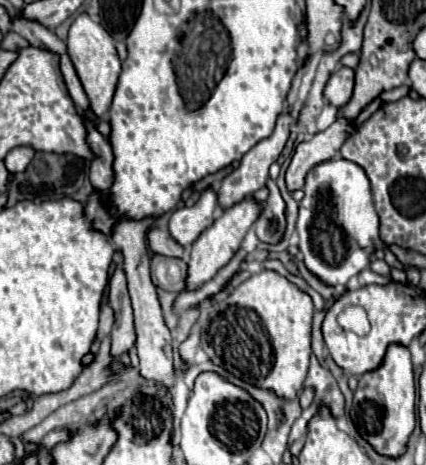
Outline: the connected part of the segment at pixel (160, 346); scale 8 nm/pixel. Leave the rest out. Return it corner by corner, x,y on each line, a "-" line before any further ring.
120,218
116,222
116,230
112,230
112,242
114,246
124,254
124,272
128,278
128,292
132,298
132,308
134,308
134,328
136,328
136,348
138,348
138,358
140,358
140,374
146,380
152,380
162,386
174,386
176,384
176,374
174,374
174,364
172,364
172,336
170,330
164,326
156,286
150,280
150,256
146,248
146,228
152,224
152,220
144,222
132,222
132,218

